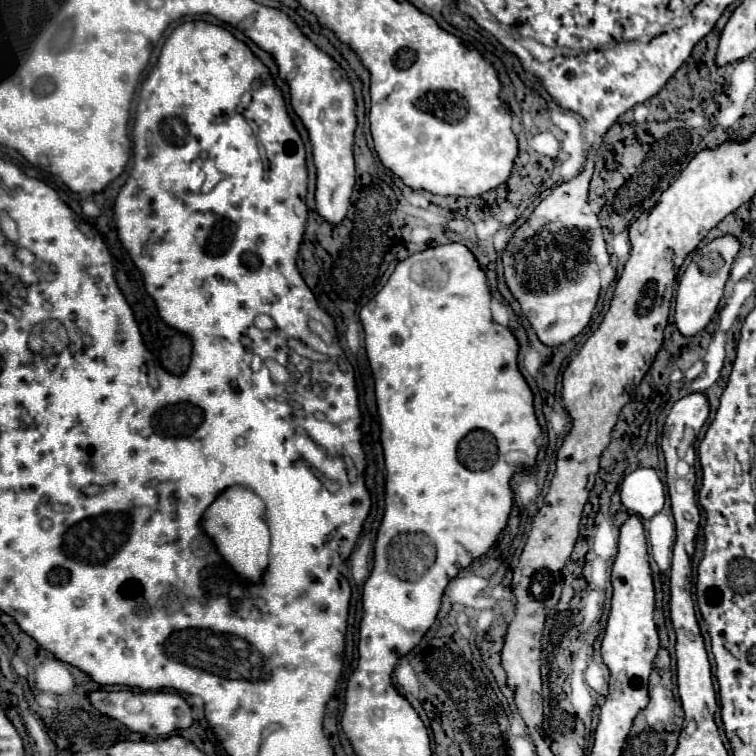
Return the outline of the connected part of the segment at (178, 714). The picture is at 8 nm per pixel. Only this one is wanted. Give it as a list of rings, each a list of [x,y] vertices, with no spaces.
[[[98,690],[90,694],[90,702],[98,712],[122,722],[132,732],[140,732],[146,736],[166,736],[176,730],[188,728],[192,724],[190,706],[174,692],[130,692],[130,690],[104,692],[104,690]]]

